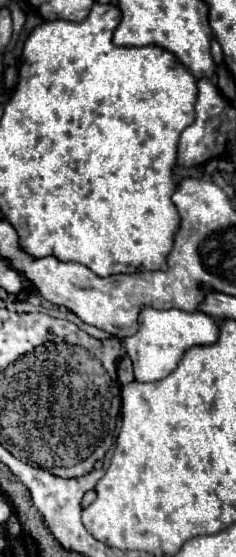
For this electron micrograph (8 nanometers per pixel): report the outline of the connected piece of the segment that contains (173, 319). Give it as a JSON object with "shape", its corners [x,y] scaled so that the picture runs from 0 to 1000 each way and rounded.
{"shape":[[[606,555],[589,562],[589,594],[564,605],[530,609],[530,630],[564,648],[572,684],[640,688],[708,677],[758,655],[775,634],[826,619],[903,619],[928,605],[928,580],[852,562],[792,562],[758,555],[674,558],[674,555]]]}

